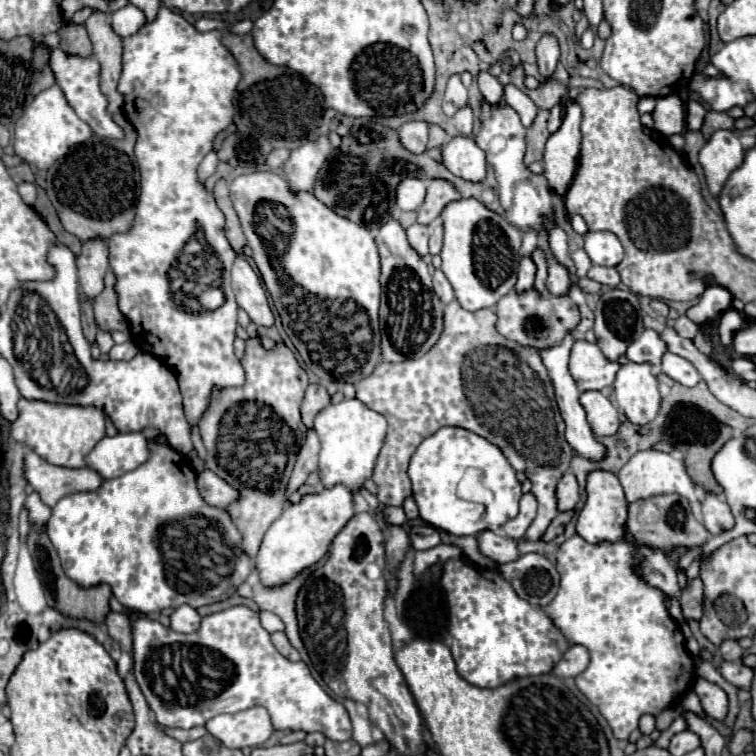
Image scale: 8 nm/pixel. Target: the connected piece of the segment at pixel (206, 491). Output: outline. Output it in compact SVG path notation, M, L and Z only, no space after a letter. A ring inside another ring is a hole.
M205 469L205 471L199 475L197 483L199 483L199 493L201 493L201 497L203 497L209 505L213 505L213 507L227 507L227 505L231 505L233 501L239 499L239 491L233 489L225 479L217 477L217 475L215 475L213 471L209 471L209 469Z

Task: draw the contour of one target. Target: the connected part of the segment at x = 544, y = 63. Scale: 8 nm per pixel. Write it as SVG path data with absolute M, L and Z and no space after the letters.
M545 35L545 37L537 43L537 65L539 65L539 73L541 73L541 79L543 79L543 81L547 81L547 79L555 73L557 61L559 61L557 41L555 41L555 37Z

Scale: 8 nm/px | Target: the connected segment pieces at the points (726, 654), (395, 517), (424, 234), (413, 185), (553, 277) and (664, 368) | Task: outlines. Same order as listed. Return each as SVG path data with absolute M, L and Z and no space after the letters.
M723 641L719 645L719 653L721 653L721 657L725 661L739 661L745 651L741 649L741 645L737 641Z
M383 507L383 511L385 511L389 523L393 523L393 525L403 525L407 521L405 511L401 507Z
M415 223L415 225L407 227L407 239L409 239L409 245L411 245L421 257L429 253L429 247L427 247L429 233L431 233L431 227L429 227L429 225Z
M403 179L397 185L397 207L403 211L415 211L421 207L423 199L425 199L425 181L423 179Z
M549 263L549 277L547 277L549 293L553 293L557 297L563 297L563 295L569 293L569 287L571 287L571 281L569 281L567 269L563 265Z
M665 353L661 357L661 367L659 369L661 369L661 373L669 375L671 379L675 379L677 383L681 383L685 387L695 387L701 381L701 375L693 367L693 363L685 361L683 357L677 357L673 353Z

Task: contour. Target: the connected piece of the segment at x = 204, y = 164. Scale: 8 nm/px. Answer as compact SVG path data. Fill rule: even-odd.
M211 151L205 155L205 159L201 161L199 165L199 177L205 181L209 175L213 175L217 171L217 165L219 165L219 159L217 159L217 153Z

